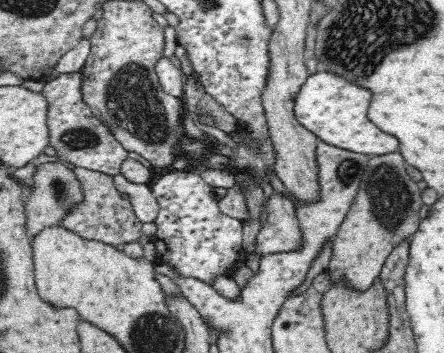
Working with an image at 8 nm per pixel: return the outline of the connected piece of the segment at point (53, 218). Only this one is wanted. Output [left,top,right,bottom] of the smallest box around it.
[25,160,82,239]

